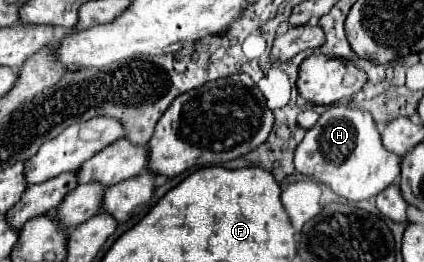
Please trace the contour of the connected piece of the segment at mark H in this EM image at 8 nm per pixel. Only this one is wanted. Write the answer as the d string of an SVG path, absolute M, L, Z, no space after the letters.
M332 106L318 118L314 128L310 128L296 146L294 166L302 176L326 184L334 194L346 200L368 200L400 176L400 156L382 146L372 116L346 106Z

